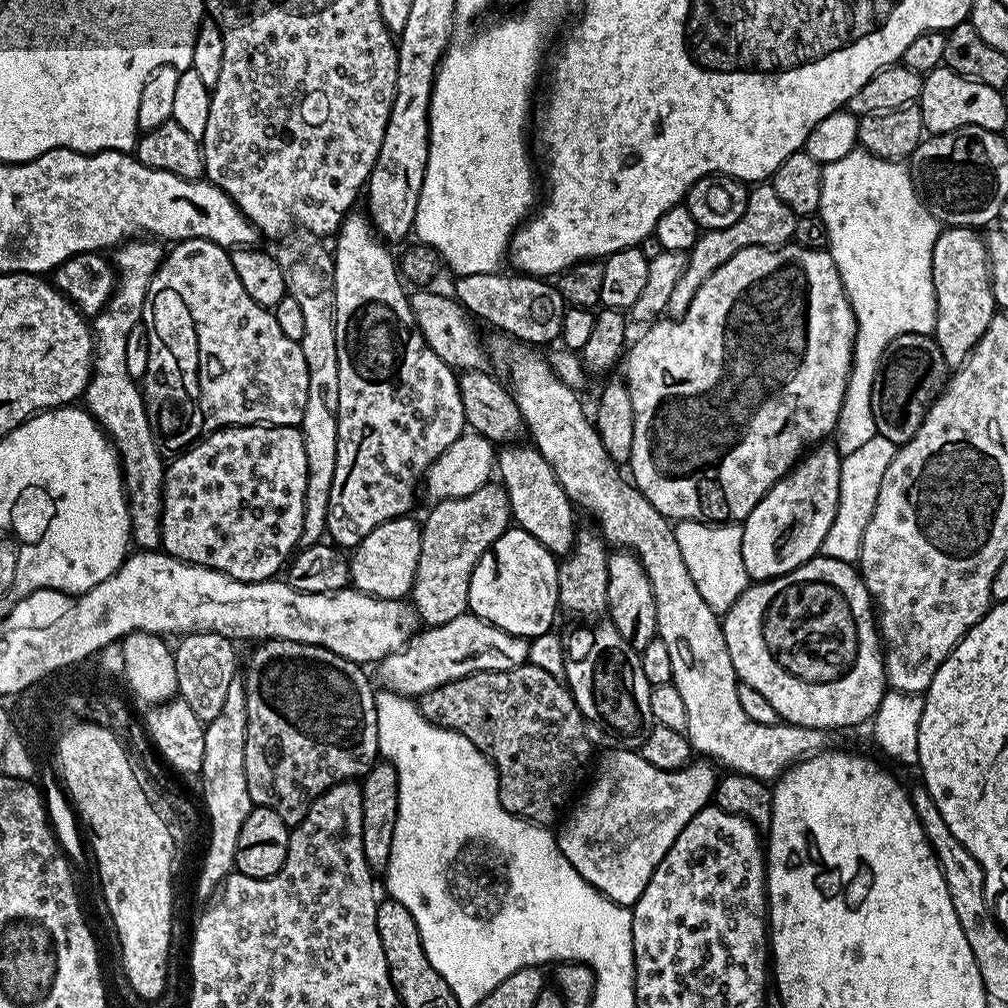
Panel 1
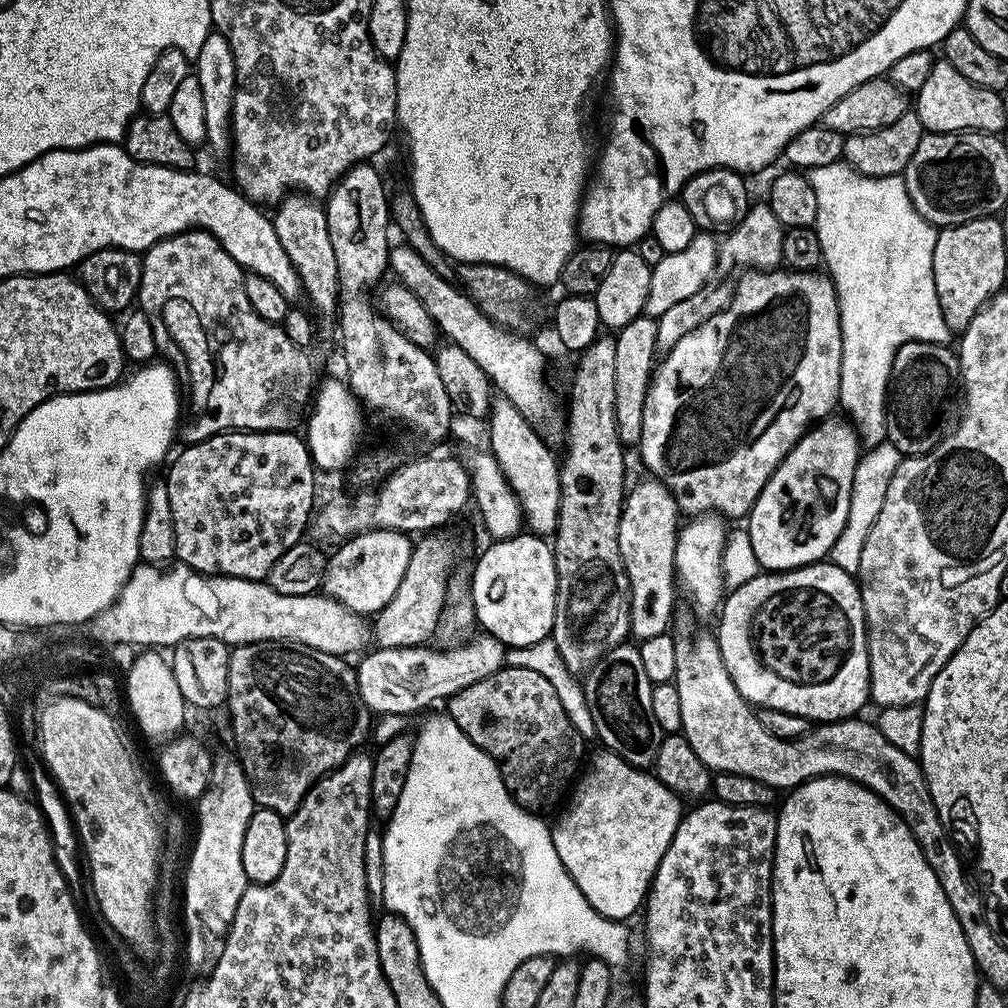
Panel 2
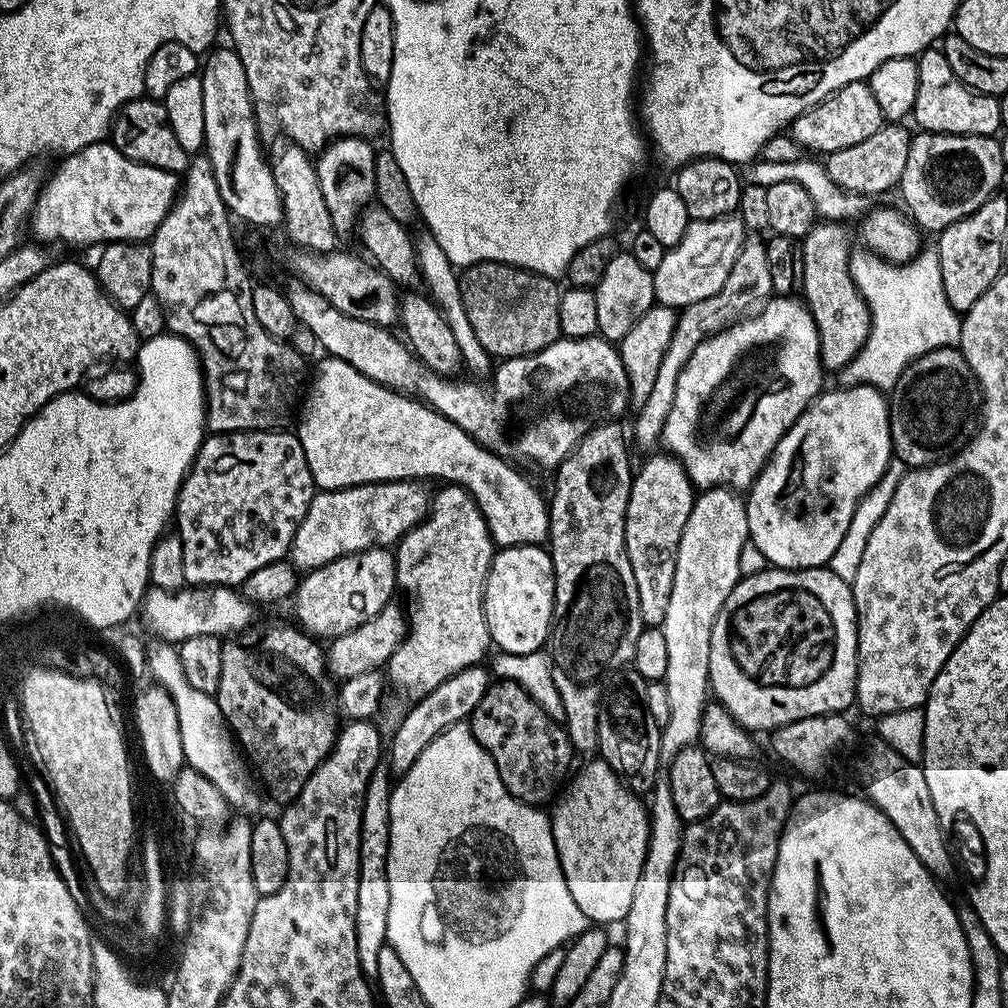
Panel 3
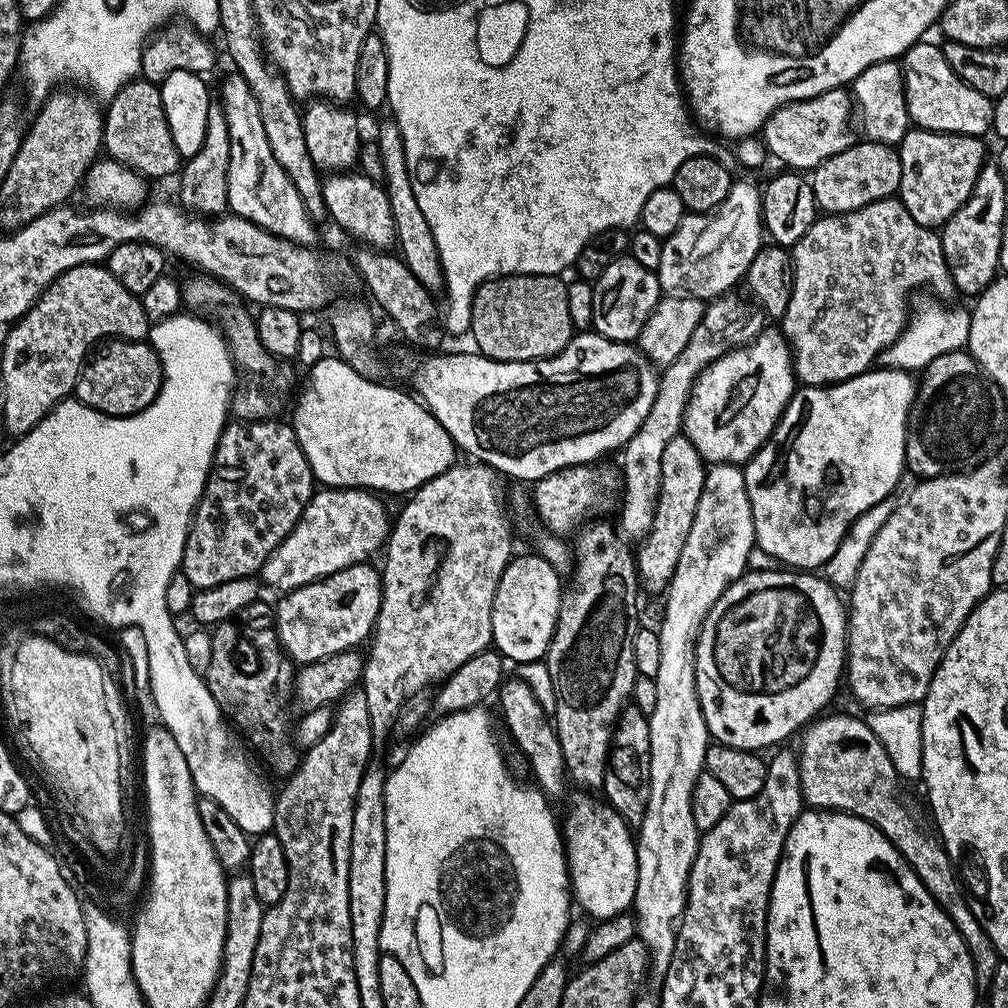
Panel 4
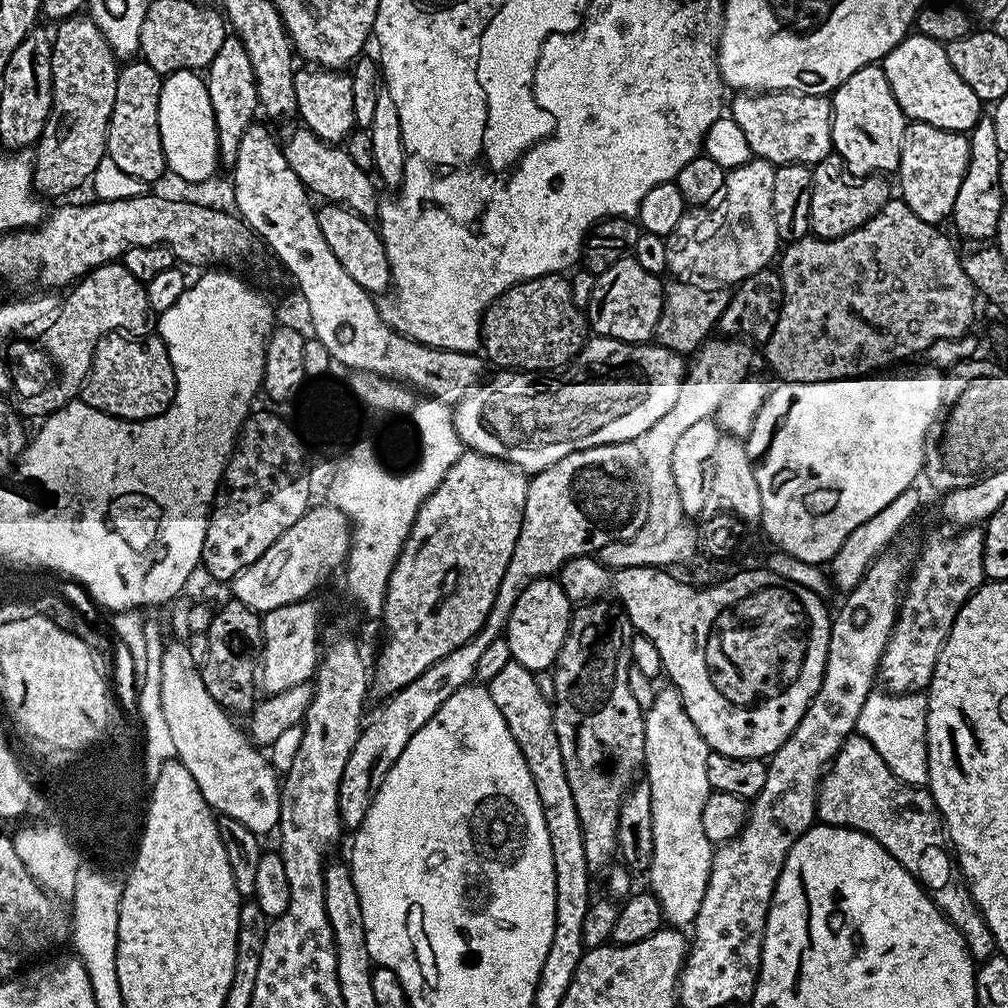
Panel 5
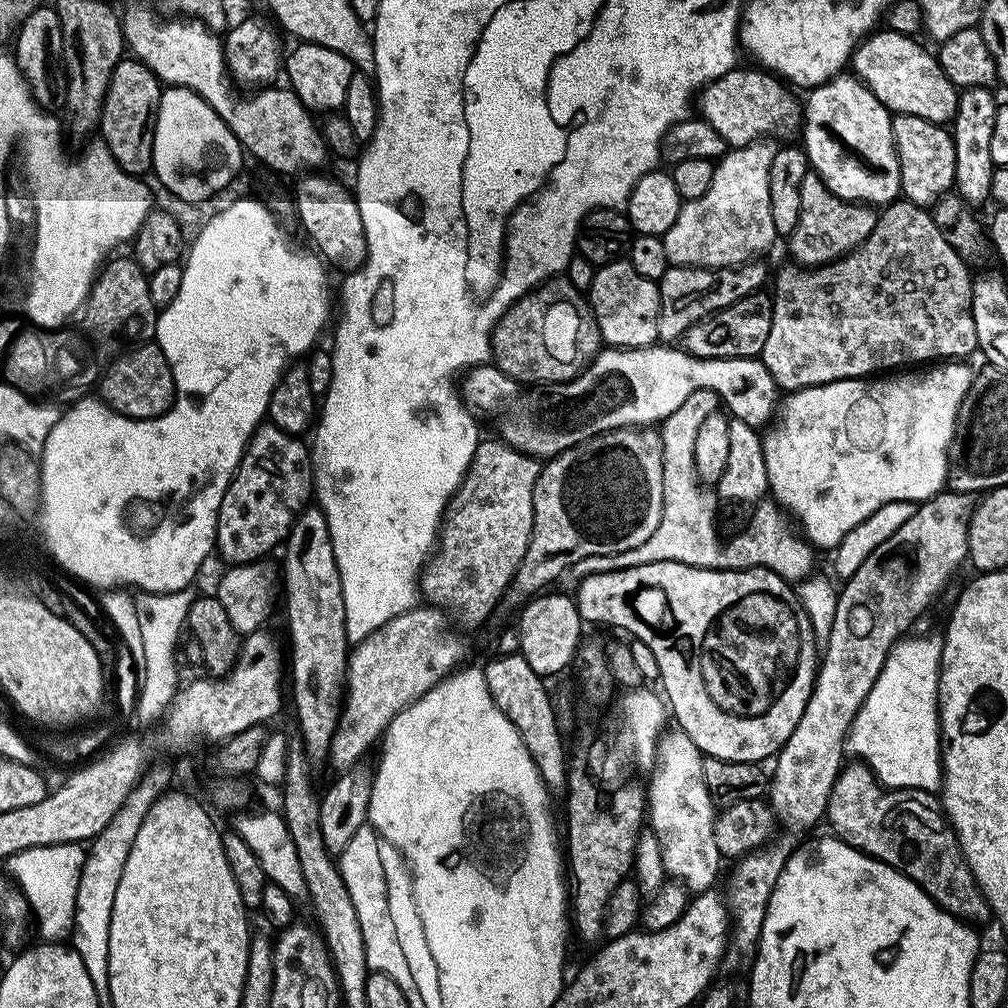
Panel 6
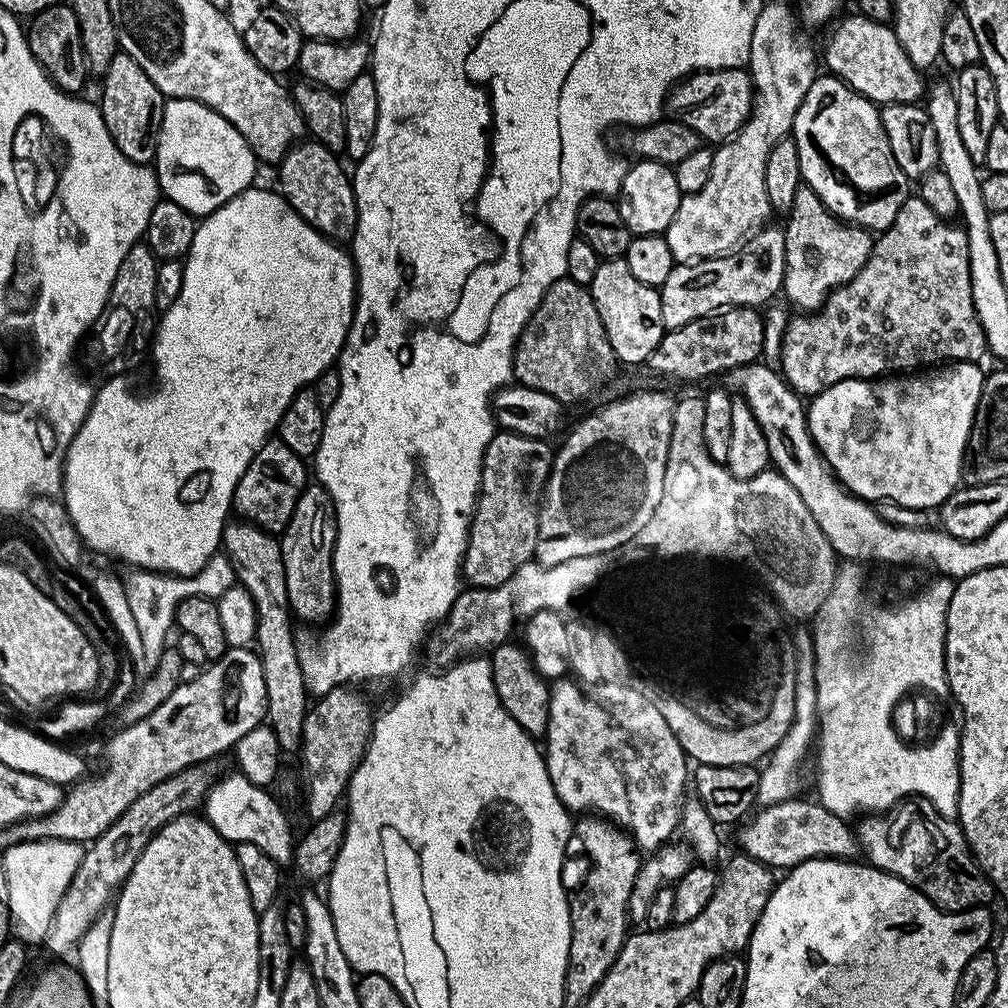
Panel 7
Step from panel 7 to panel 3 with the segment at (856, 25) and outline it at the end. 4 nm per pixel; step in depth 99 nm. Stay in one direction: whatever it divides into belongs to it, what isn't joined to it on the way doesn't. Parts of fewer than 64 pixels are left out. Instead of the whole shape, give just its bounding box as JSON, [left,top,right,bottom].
[912,46,1001,136]

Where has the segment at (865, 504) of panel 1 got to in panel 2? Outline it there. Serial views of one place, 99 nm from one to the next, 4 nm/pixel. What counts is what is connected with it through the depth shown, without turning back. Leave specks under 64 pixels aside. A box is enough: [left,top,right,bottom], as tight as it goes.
[830,442,901,574]

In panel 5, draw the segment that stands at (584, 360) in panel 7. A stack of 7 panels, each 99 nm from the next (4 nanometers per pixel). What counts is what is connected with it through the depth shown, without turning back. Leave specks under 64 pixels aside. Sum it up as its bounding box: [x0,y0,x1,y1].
[480,273,588,372]

